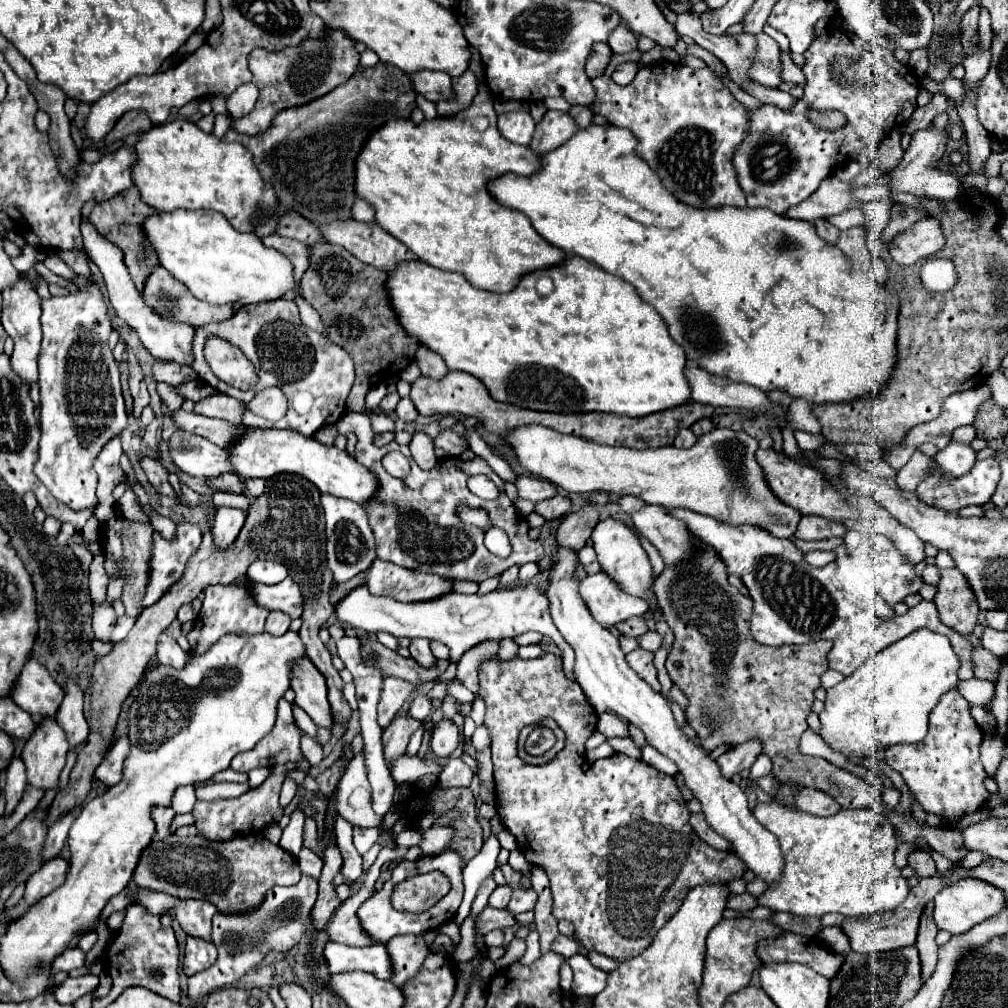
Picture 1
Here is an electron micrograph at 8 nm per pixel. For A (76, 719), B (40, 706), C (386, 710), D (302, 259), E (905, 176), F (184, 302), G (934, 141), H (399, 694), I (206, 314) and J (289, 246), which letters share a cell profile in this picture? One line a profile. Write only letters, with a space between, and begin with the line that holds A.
A
B
C H
D J
E G
F I

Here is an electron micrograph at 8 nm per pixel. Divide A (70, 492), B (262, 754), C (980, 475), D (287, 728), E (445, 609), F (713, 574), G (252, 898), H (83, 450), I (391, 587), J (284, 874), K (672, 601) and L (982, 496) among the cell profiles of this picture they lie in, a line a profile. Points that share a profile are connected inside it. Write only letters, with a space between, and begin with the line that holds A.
A H
B D
C L
E
F K
G J
I

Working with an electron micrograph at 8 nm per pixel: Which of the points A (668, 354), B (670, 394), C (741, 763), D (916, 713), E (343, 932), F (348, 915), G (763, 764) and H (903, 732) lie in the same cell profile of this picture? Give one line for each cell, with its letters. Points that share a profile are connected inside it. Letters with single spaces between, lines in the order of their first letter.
A B
C
D H
E F
G

